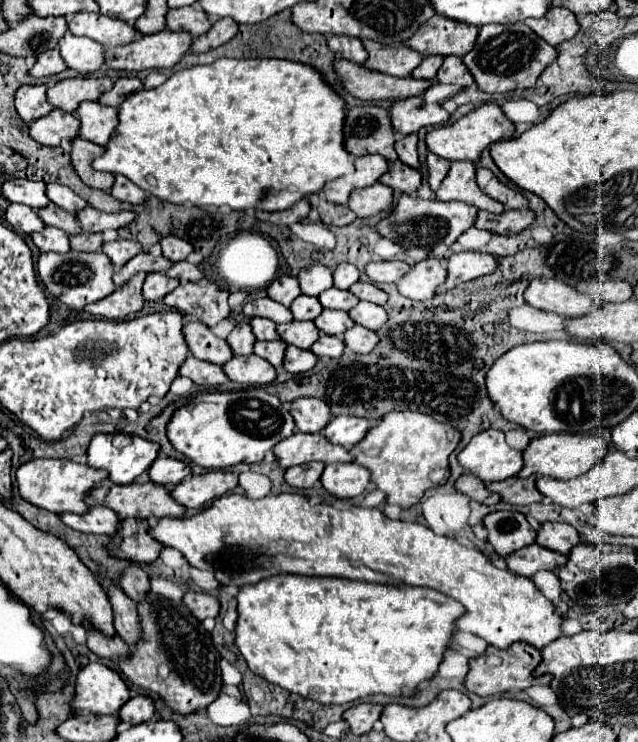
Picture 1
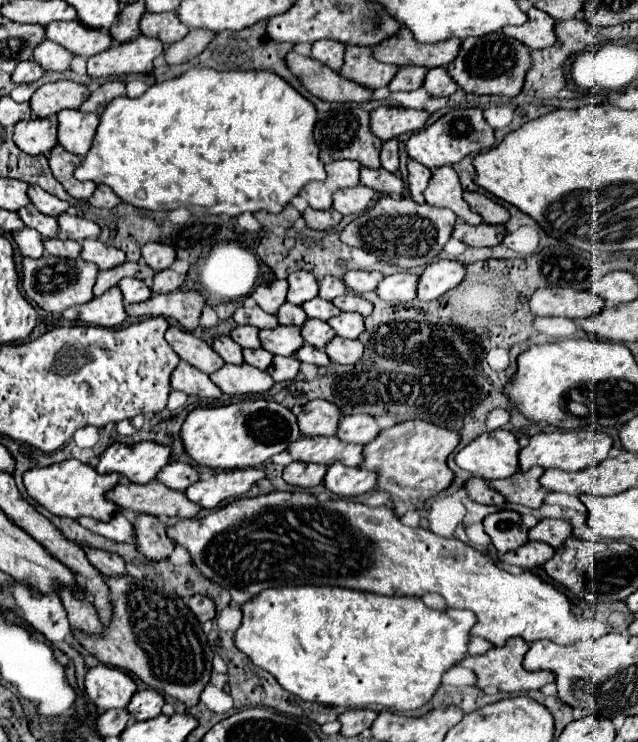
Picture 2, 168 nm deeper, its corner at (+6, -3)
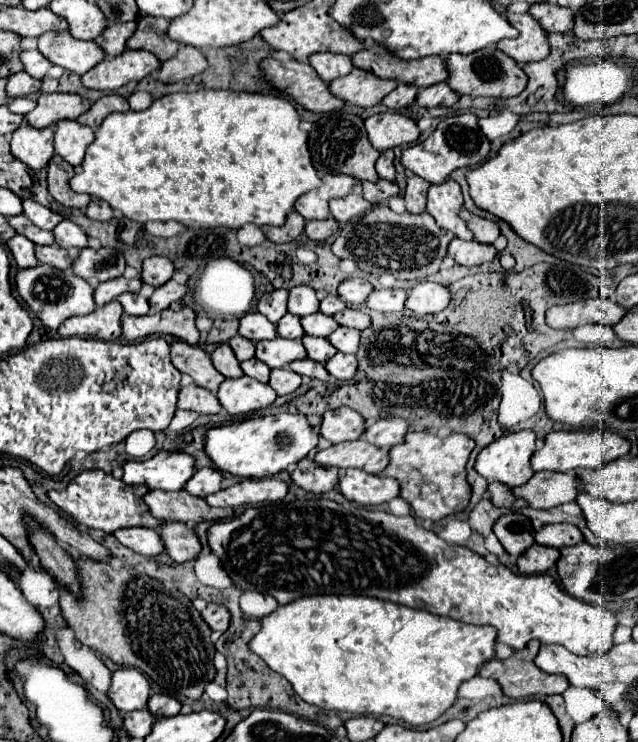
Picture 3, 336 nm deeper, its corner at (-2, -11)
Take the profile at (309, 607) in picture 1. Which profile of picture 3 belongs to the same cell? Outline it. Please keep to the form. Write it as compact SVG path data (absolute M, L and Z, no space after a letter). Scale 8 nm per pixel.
M319 594L279 606L265 616L249 648L261 656L271 670L285 676L293 690L309 704L353 714L387 714L419 726L439 718L457 700L457 688L473 678L487 660L495 658L495 636L497 632L491 626L469 626L453 618L379 598Z

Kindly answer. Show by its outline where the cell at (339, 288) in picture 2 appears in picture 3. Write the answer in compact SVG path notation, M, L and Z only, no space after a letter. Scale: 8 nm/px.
M325 296L321 300L321 308L319 308L323 314L327 316L333 316L337 312L343 312L345 310L345 302L339 298L339 296Z

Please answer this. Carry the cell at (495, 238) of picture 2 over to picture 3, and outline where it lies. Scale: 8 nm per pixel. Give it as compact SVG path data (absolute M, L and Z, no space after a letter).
M453 238L447 246L447 256L451 256L461 266L479 266L483 262L491 262L497 252L491 244L475 244L473 240L463 242L459 238Z

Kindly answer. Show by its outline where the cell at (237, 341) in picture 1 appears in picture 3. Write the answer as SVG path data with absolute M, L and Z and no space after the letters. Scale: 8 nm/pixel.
M219 344L213 352L211 352L211 360L213 366L225 376L225 378L241 378L243 370L239 366L239 362L235 360L235 354L231 352L229 344Z

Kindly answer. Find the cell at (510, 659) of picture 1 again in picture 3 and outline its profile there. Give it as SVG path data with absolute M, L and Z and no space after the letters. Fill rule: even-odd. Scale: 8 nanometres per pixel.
M533 640L511 660L493 658L487 664L483 664L483 668L479 670L479 676L495 678L509 698L563 694L569 688L569 680L565 676L547 674L539 670L533 662L533 658L539 652L539 646L541 642ZM523 652L525 652L525 662L523 662Z

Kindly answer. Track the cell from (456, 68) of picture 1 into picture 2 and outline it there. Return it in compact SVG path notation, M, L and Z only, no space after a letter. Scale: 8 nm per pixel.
M431 68L423 88L431 94L431 96L451 96L457 90L455 80L447 74L447 68Z

